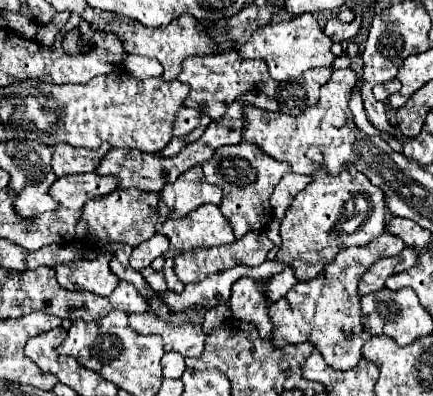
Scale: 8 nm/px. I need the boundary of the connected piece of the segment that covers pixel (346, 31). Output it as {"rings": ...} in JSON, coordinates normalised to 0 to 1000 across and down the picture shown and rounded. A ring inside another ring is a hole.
{"rings":[[[762,45],[753,56],[753,71],[748,71],[748,86],[767,101],[767,106],[804,106],[808,96],[818,96],[831,76],[831,45],[818,45],[813,56],[804,61],[790,61],[781,56],[776,45]]]}

